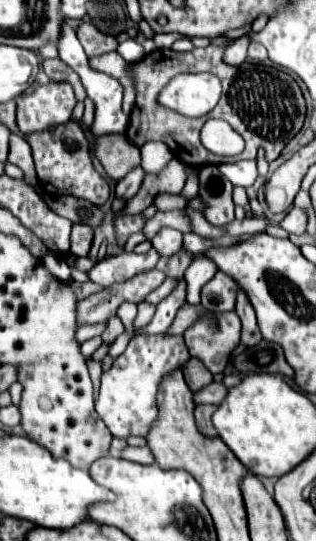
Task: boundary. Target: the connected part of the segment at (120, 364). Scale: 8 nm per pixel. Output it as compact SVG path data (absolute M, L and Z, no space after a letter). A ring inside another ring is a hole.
M173 335L133 337L125 353L119 355L109 367L109 371L103 371L101 377L101 389L95 401L95 409L99 417L105 421L105 425L109 427L109 431L121 439L129 435L145 437L149 425L157 417L155 395L157 395L159 381L163 379L163 375L171 373L173 369L179 369L189 357L191 355L185 347L183 337L173 337Z

